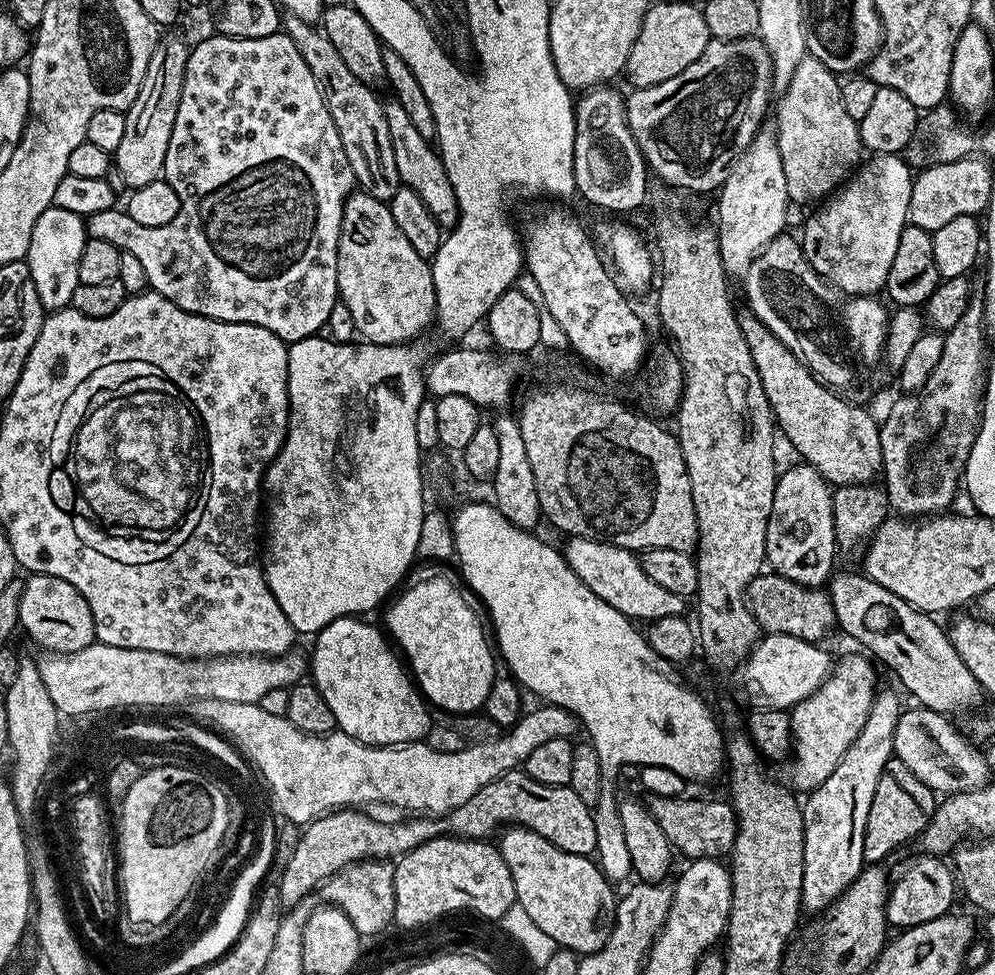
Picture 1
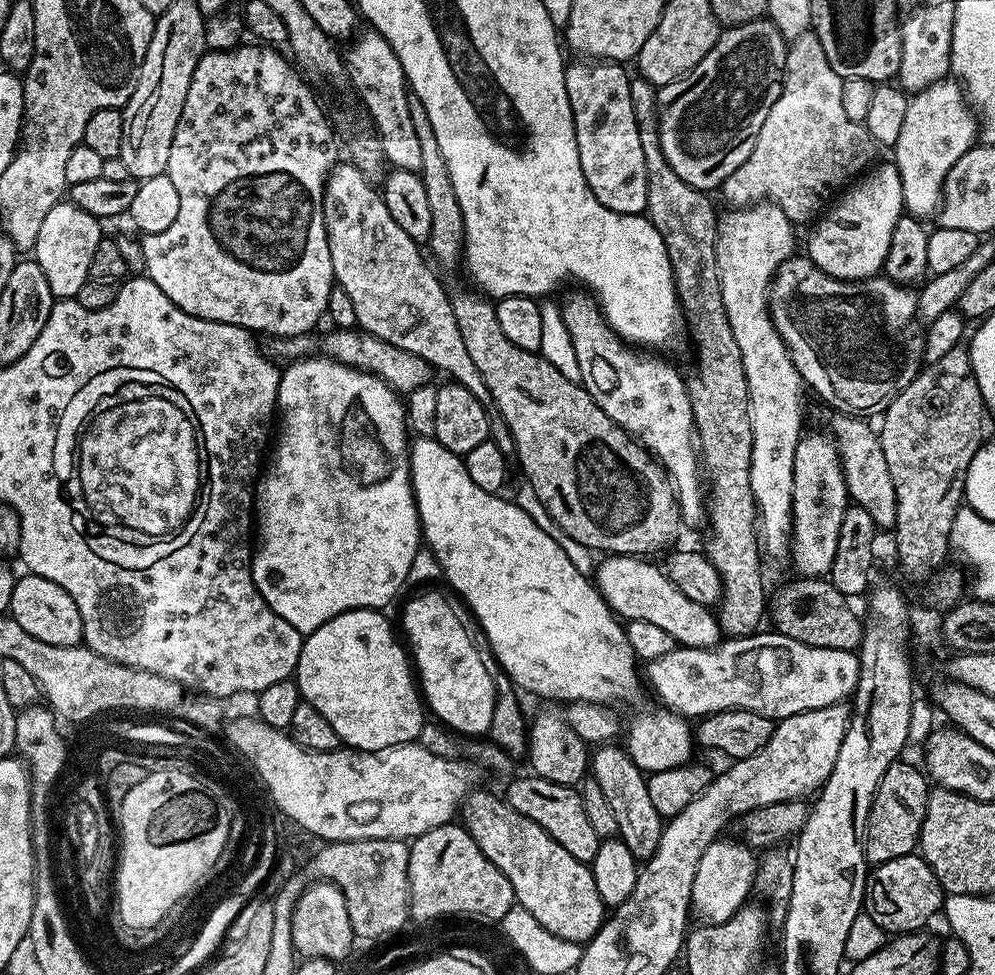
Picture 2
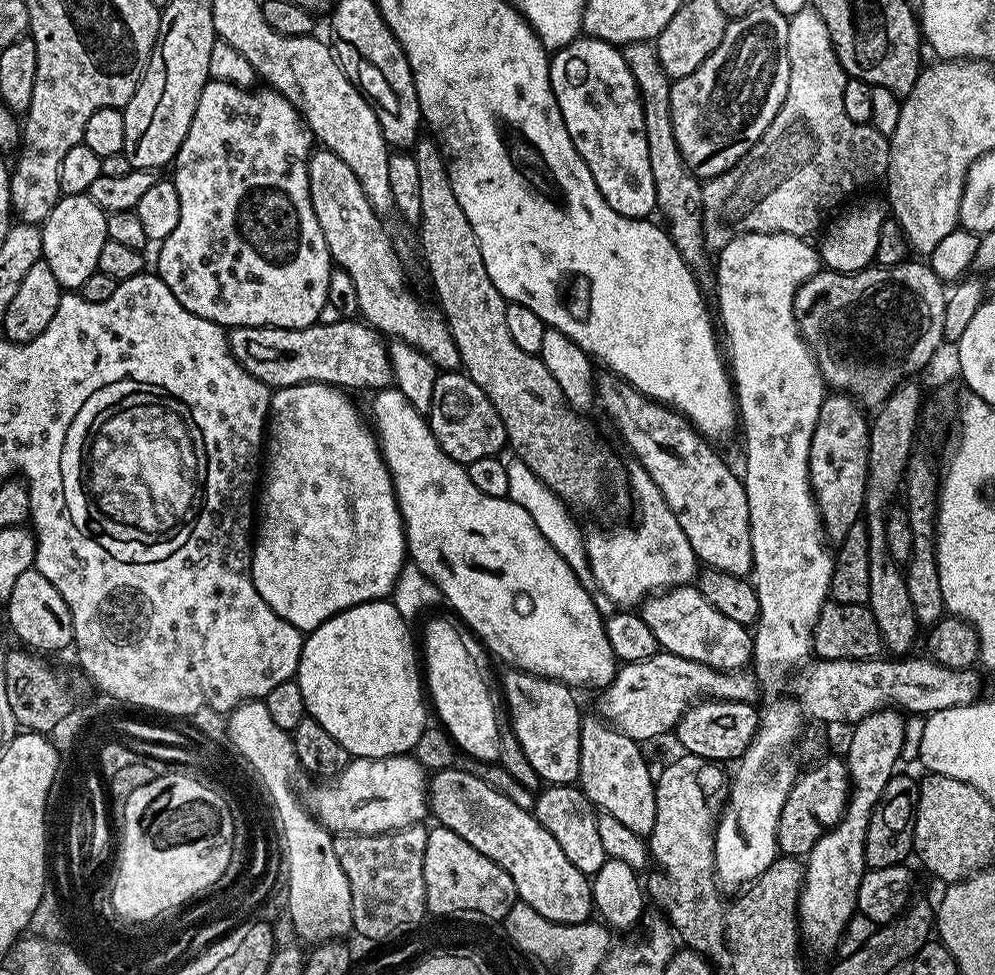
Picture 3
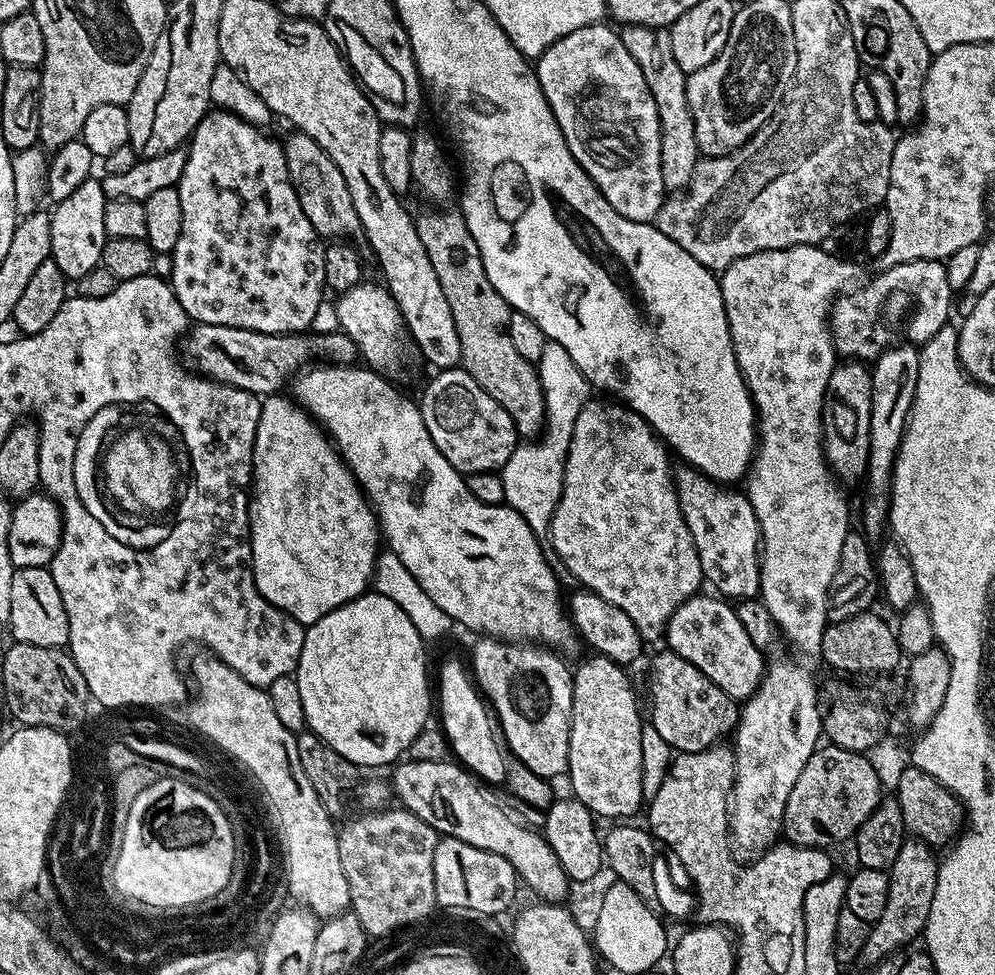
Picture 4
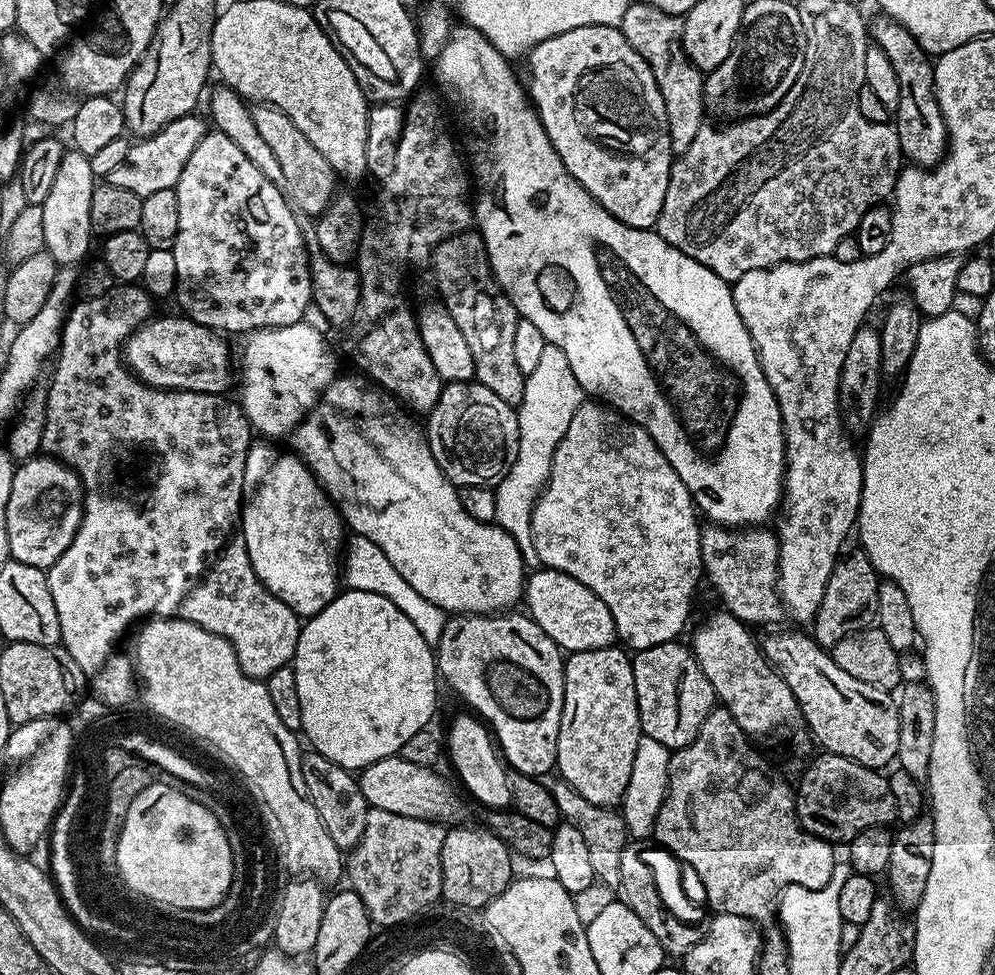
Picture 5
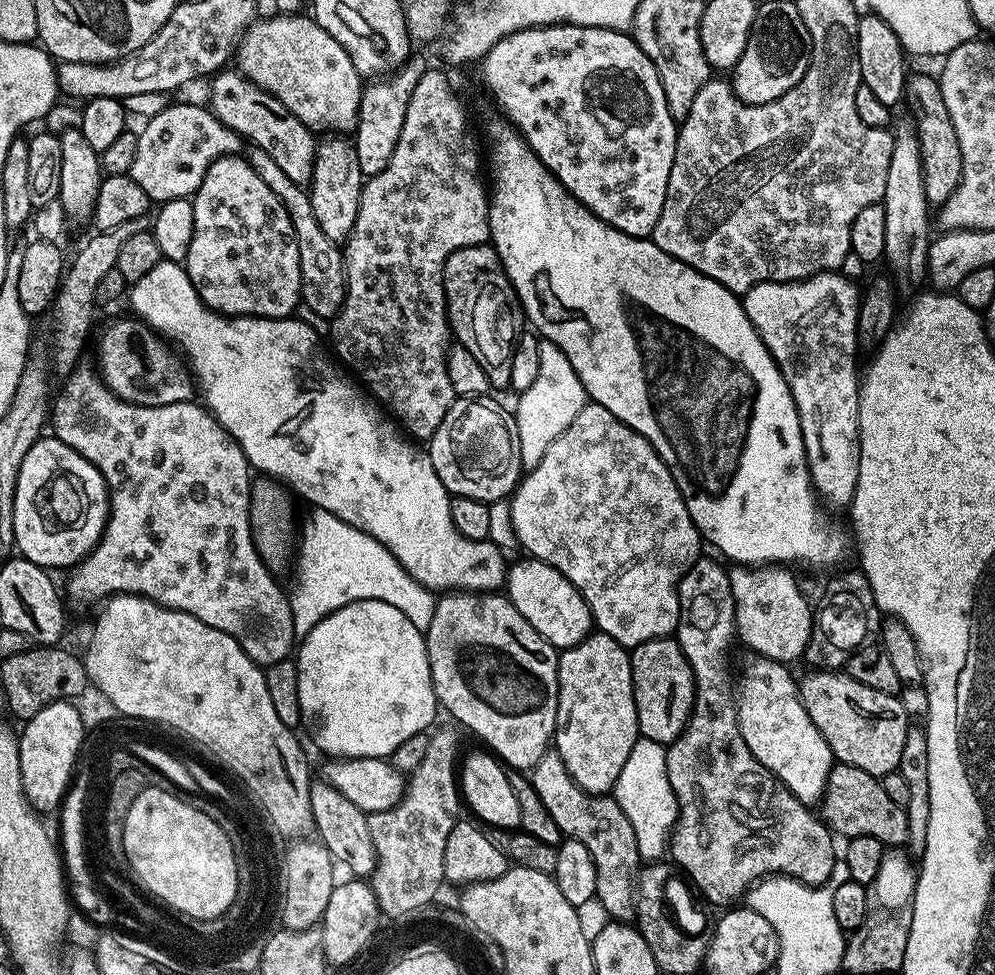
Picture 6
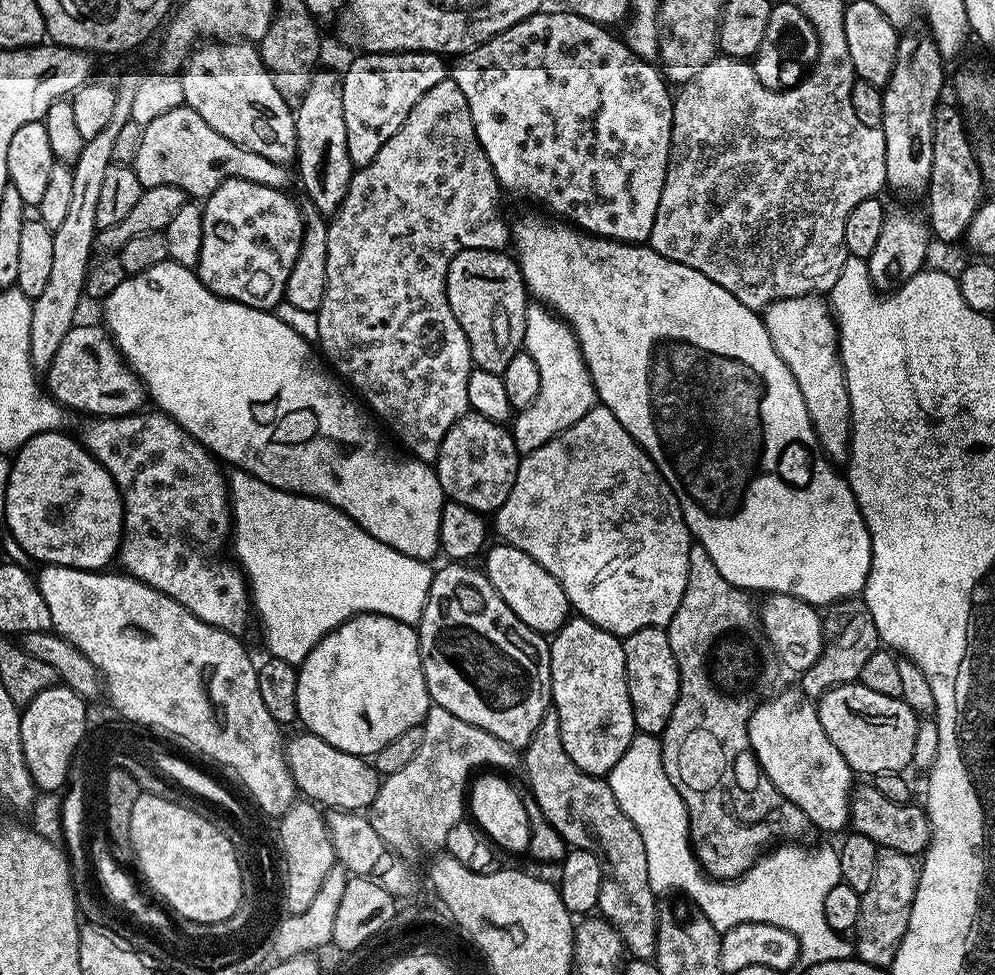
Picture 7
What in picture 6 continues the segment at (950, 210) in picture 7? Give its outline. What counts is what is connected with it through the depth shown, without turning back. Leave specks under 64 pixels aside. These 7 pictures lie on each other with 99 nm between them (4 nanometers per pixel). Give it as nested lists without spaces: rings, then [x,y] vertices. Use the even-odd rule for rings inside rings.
[[[909,75],[904,87],[904,100],[912,111],[910,116],[916,125],[926,198],[929,205],[944,205],[950,194],[954,194],[962,178],[962,150],[958,147],[958,134],[954,131],[954,122],[950,122],[950,110],[946,110],[946,102],[942,99],[939,79],[935,75]]]

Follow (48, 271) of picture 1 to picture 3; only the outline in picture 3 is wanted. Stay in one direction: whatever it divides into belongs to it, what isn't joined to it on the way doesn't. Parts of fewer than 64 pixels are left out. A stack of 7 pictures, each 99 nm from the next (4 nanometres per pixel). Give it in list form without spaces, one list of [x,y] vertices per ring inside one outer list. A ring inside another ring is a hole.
[[[88,195],[61,196],[54,210],[40,228],[43,259],[54,270],[54,278],[58,278],[61,289],[78,290],[96,273],[98,254],[108,241],[108,218],[106,213],[94,203]]]

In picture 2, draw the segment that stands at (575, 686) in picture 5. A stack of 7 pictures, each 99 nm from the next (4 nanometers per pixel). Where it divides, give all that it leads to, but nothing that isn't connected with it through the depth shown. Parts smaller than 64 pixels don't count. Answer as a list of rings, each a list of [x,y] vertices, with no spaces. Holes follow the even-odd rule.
[[[609,742],[597,747],[590,756],[591,775],[602,786],[602,794],[606,794],[606,802],[610,802],[610,810],[614,810],[614,818],[618,822],[618,839],[629,847],[630,853],[638,862],[646,862],[658,850],[658,838],[662,834],[665,821],[654,810],[654,802],[650,802],[650,790],[645,773],[630,758],[623,747],[615,748]]]

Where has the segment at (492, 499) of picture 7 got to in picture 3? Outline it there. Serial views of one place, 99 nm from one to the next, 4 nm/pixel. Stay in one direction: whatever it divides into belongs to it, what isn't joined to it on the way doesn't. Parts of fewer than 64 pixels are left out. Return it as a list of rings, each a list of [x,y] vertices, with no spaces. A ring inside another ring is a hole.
[[[444,370],[437,375],[434,398],[426,419],[438,446],[459,464],[467,466],[478,462],[478,458],[500,456],[505,451],[508,439],[502,418],[498,418],[498,410],[494,410],[490,398],[486,398],[486,394],[482,394],[480,387],[463,371]]]

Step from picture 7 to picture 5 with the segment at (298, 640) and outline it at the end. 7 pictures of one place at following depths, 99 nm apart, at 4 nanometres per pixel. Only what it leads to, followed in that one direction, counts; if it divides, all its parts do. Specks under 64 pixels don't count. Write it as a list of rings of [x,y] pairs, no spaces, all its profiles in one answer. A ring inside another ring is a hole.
[[[353,535],[347,541],[346,555],[342,560],[342,580],[351,590],[366,590],[370,594],[382,594],[382,598],[390,598],[390,602],[394,602],[394,606],[398,606],[398,610],[402,610],[402,614],[414,622],[418,634],[422,634],[428,644],[435,646],[442,638],[445,612],[434,606],[434,602],[426,602],[426,598],[422,598],[422,594],[418,594],[418,590],[414,590],[414,586],[410,586],[410,582],[406,582],[406,578],[402,578],[394,566],[390,566],[390,558],[386,558],[386,554],[382,554],[382,550],[378,550],[370,538]]]

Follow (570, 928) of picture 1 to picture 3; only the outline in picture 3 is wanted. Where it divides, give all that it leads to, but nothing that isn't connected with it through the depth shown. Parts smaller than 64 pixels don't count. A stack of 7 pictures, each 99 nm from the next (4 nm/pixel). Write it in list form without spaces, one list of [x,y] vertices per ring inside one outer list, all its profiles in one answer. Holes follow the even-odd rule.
[[[453,766],[441,772],[431,773],[430,812],[433,817],[436,815],[435,823],[439,827],[454,830],[458,838],[466,838],[466,842],[470,842],[474,850],[486,854],[490,862],[502,866],[502,870],[506,870],[514,882],[519,903],[530,906],[544,920],[558,922],[561,925],[580,926],[591,917],[588,915],[593,915],[592,886],[589,877],[584,876],[582,870],[578,870],[578,866],[574,866],[574,862],[566,858],[566,854],[562,854],[562,846],[554,842],[554,834],[543,828],[531,811],[516,806],[505,794],[491,789],[486,782],[465,771],[463,767]]]

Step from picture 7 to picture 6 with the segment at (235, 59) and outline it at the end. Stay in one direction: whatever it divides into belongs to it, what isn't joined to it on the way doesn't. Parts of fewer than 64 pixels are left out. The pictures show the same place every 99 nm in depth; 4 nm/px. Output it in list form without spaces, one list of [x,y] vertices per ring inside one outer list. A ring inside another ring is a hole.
[[[221,70],[211,77],[211,112],[251,147],[266,150],[266,154],[270,154],[270,158],[274,158],[274,162],[282,166],[290,182],[301,186],[311,185],[318,143],[312,129],[294,118],[294,114],[290,114],[290,110],[286,110],[286,106],[282,106],[278,98],[264,92],[257,84],[250,83],[239,71],[228,71]]]

